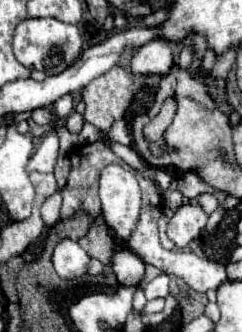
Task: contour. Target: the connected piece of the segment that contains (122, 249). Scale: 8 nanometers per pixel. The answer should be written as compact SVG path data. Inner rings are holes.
M118 246L112 260L112 268L118 282L124 286L138 286L144 276L144 262L126 246Z

